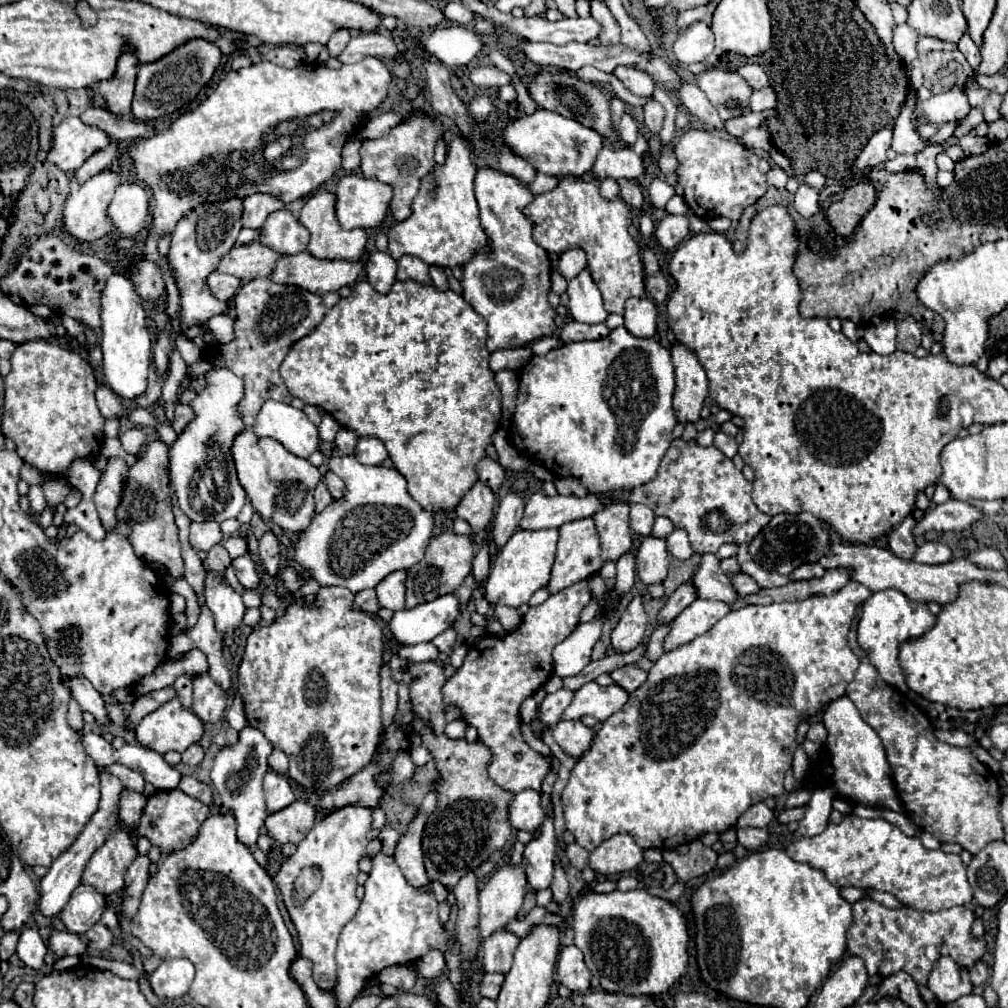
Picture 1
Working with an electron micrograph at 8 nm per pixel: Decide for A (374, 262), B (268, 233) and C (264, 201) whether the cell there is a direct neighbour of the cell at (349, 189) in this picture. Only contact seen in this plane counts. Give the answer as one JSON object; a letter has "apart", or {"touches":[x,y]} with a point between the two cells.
{"A":"apart","B":"apart","C":"apart"}

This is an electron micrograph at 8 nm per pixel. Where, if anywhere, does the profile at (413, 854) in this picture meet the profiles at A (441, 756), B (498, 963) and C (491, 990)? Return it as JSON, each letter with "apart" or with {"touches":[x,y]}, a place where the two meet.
{"A":{"touches":[423,833]},"B":"apart","C":"apart"}

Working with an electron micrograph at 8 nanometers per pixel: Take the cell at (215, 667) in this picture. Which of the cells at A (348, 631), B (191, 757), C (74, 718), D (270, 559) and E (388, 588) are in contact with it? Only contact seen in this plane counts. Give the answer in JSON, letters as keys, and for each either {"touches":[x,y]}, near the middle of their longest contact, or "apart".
{"A":{"touches":[233,682]},"B":"apart","C":"apart","D":"apart","E":"apart"}

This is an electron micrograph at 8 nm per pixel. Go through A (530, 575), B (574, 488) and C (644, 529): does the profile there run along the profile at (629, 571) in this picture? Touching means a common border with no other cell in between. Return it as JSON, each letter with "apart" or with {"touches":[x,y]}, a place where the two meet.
{"A":"apart","B":"apart","C":"apart"}

